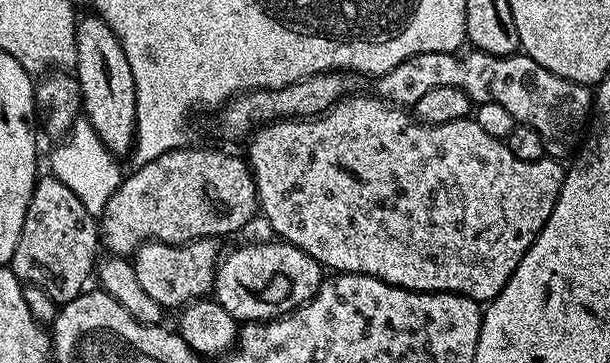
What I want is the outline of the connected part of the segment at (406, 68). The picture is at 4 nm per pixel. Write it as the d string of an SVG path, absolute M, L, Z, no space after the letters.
M450 52L417 54L398 64L374 81L374 95L391 104L414 106L428 90L436 86L457 86L469 94L476 105L497 103L509 110L516 124L524 124L541 134L544 153L559 160L570 157L585 138L593 110L593 92L584 84L563 79L533 62L525 54L494 56L472 52L467 59L455 58Z

